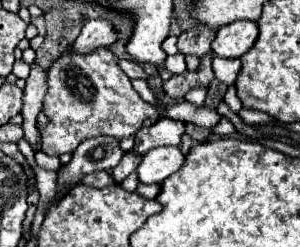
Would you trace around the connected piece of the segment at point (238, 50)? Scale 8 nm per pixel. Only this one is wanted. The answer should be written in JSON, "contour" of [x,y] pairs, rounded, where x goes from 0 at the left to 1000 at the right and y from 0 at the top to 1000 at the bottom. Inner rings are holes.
{"contour":[[[773,89],[727,121],[707,202],[733,235],[800,235],[820,219],[860,154],[853,89]]]}

